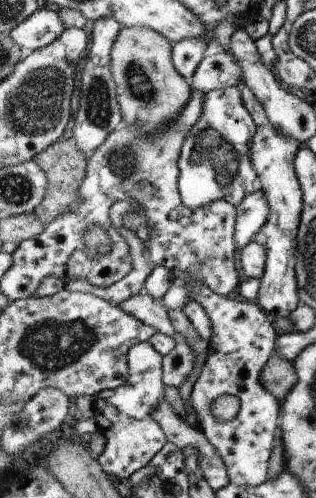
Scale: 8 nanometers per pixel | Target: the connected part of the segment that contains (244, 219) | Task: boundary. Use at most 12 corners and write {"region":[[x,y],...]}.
{"region":[[258,189],[236,212],[235,249],[256,239],[268,220],[267,196]]}

